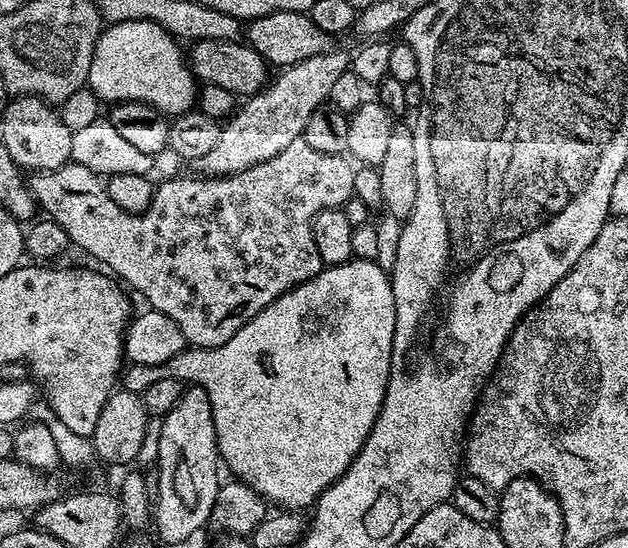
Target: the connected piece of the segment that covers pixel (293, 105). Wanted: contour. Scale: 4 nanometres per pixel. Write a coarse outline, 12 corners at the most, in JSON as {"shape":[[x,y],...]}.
{"shape":[[350,51],[282,69],[192,159],[230,178],[279,156],[326,105]]}

